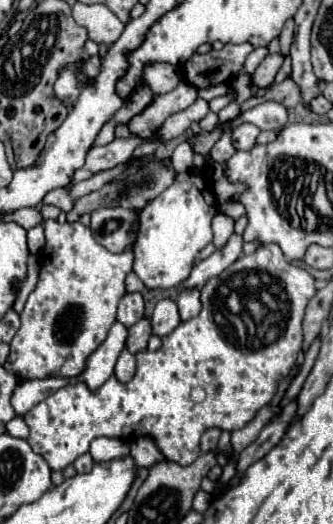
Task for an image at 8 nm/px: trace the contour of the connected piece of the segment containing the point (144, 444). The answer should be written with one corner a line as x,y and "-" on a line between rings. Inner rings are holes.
139,437
131,443
131,457
139,467
151,467
159,461
163,461
163,455
155,447
155,443
149,437

